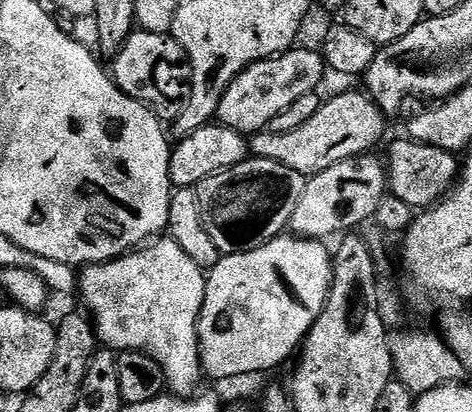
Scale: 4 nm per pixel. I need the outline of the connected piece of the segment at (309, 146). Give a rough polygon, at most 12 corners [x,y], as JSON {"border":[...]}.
{"border":[[369,93],[327,97],[251,155],[313,176],[371,153],[388,118]]}

